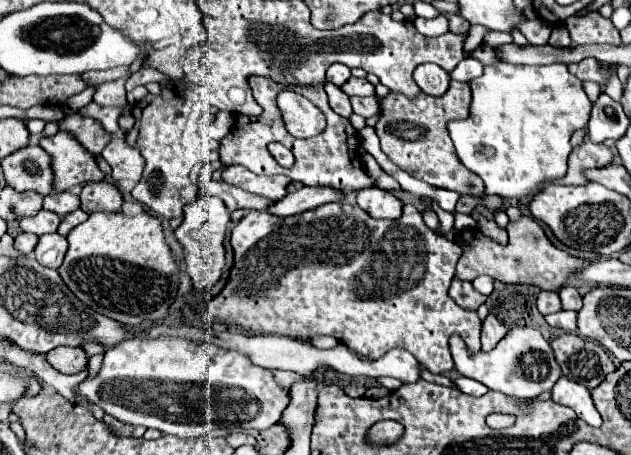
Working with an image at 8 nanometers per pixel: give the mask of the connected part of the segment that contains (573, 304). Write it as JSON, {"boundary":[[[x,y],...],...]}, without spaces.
{"boundary":[[[575,287],[559,289],[559,297],[561,297],[561,303],[563,303],[563,309],[573,309],[573,311],[581,309],[581,295]]]}

